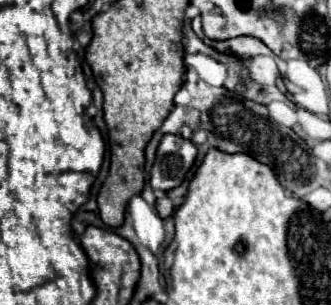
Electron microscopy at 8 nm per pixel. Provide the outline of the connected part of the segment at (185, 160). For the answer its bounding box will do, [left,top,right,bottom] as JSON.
[151,133,197,191]

